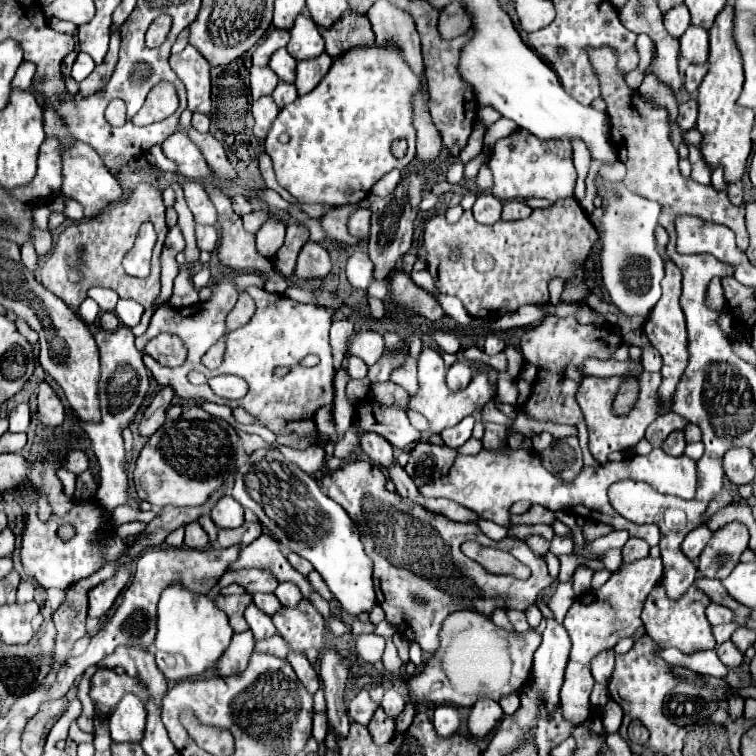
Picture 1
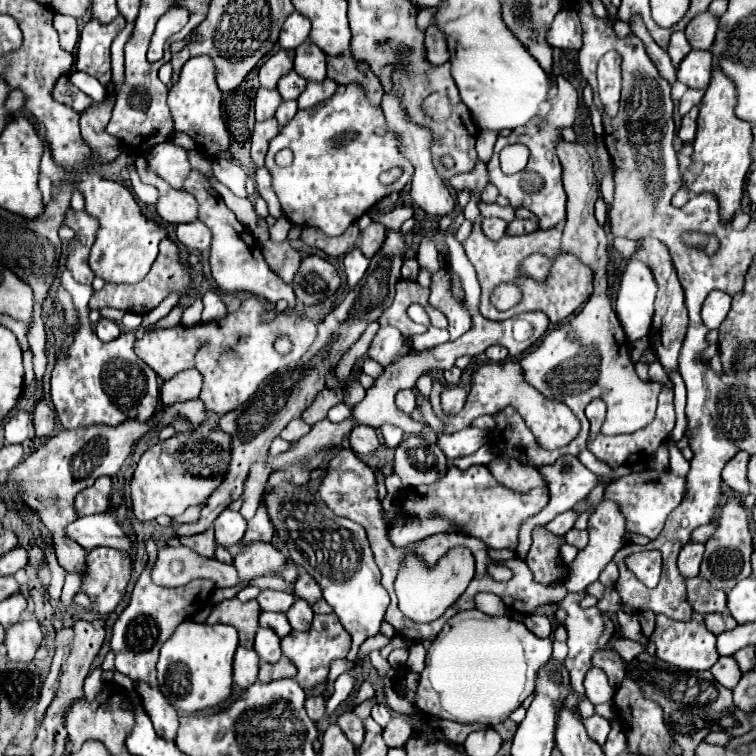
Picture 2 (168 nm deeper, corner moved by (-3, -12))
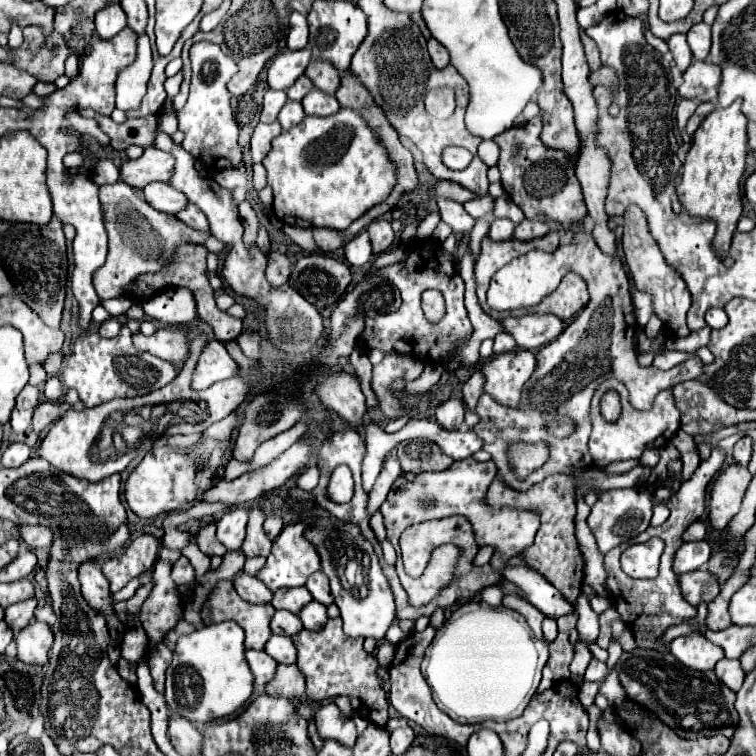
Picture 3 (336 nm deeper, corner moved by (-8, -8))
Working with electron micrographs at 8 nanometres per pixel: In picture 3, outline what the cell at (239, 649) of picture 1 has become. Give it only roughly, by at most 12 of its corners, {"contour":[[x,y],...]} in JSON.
{"contour":[[247,650],[257,686],[275,676],[277,662],[267,652]]}

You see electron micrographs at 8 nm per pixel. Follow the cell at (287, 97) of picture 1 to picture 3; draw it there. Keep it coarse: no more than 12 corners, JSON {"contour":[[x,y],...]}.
{"contour":[[291,102],[277,116],[283,130],[297,126],[303,118],[301,102]]}

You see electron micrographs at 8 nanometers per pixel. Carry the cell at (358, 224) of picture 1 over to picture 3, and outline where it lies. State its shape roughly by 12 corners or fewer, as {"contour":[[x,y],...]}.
{"contour":[[387,220],[367,226],[375,256],[391,250],[395,234]]}

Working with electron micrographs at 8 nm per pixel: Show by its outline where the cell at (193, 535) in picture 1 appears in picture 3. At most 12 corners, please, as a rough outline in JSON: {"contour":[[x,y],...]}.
{"contour":[[215,524],[197,534],[197,546],[207,556],[223,556],[227,548],[215,538]]}

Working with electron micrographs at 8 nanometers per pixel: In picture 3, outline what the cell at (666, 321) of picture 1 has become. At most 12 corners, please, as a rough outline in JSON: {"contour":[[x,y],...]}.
{"contour":[[643,210],[623,212],[635,286],[675,336],[687,336],[685,282],[665,264]]}

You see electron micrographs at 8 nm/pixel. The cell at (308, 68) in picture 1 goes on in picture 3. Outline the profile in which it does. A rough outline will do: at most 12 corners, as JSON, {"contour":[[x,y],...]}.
{"contour":[[317,88],[305,96],[309,116],[331,116],[341,110],[335,96]]}

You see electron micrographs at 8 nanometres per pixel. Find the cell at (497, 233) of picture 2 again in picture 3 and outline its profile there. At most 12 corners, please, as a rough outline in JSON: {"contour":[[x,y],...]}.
{"contour":[[495,218],[489,238],[495,242],[511,240],[515,224]]}

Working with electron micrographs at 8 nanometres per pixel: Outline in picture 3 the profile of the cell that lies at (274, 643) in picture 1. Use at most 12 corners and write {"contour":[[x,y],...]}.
{"contour":[[281,664],[267,684],[269,696],[289,700],[305,692],[301,670]]}

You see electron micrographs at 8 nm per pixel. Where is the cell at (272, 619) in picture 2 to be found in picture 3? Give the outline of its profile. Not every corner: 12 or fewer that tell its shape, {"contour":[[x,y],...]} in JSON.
{"contour":[[277,610],[271,620],[275,634],[295,636],[303,630],[299,616]]}

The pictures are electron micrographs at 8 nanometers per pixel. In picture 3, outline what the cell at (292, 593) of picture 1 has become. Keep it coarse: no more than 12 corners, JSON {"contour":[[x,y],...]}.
{"contour":[[311,600],[299,614],[307,630],[325,626],[327,608]]}

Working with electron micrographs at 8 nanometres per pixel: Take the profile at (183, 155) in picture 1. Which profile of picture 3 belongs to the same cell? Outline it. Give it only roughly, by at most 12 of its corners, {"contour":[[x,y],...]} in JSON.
{"contour":[[145,148],[137,160],[119,166],[121,180],[141,190],[149,182],[169,182],[173,156]]}

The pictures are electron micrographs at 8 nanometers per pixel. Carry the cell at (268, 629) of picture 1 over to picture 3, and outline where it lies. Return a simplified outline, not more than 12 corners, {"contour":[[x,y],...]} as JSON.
{"contour":[[273,634],[265,652],[279,664],[295,664],[297,650],[287,636]]}

